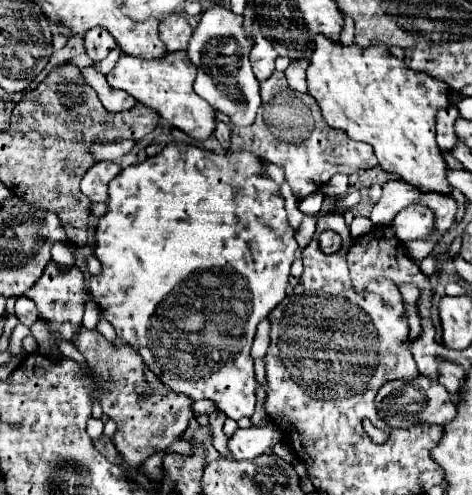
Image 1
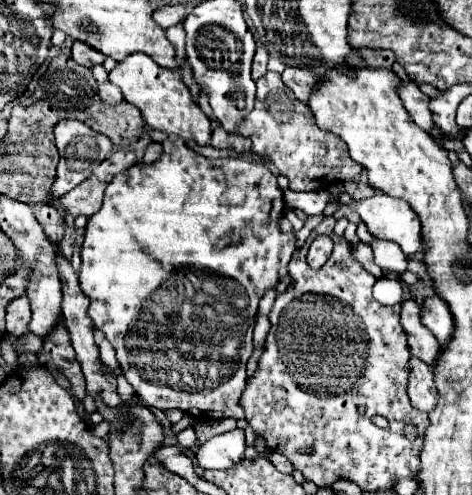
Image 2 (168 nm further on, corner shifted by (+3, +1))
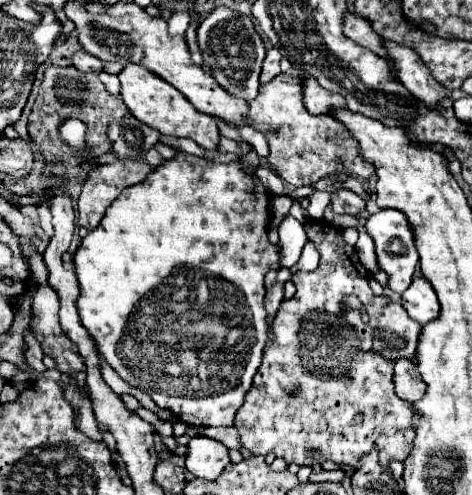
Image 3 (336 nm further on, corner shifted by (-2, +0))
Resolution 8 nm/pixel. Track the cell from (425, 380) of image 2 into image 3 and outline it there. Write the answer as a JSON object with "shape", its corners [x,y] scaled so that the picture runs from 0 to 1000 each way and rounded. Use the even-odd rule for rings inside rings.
{"shape":[[[847,723],[835,739],[835,776],[839,796],[860,812],[886,812],[903,796],[903,776],[890,764],[886,735],[877,727]]]}

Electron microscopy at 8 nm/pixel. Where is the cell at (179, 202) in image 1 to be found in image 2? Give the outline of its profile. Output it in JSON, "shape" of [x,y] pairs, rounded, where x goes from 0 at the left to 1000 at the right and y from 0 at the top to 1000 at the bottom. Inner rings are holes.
{"shape":[[[358,273],[345,285],[345,309],[328,329],[290,329],[286,337],[261,345],[231,370],[222,382],[222,402],[214,426],[189,438],[180,459],[180,483],[172,495],[172,547],[167,568],[172,584],[189,600],[189,640],[197,644],[201,665],[210,665],[222,685],[244,701],[248,729],[261,745],[265,766],[286,786],[286,794],[320,822],[333,826],[379,826],[413,846],[511,846],[515,830],[506,826],[506,802],[523,778],[519,737],[536,709],[536,657],[544,636],[544,616],[566,584],[578,584],[591,568],[591,547],[604,539],[625,507],[625,471],[595,471],[587,459],[587,442],[600,434],[600,386],[587,374],[587,358],[553,329],[536,329],[523,321],[439,321],[413,305],[405,305],[392,285],[375,273]],[[451,584],[451,588],[447,588]],[[430,632],[447,636],[430,636]],[[400,665],[409,665],[400,673]],[[426,681],[447,681],[439,693]],[[464,721],[464,725],[460,725]],[[409,774],[422,778],[409,778]],[[472,806],[472,810],[468,810]]]}

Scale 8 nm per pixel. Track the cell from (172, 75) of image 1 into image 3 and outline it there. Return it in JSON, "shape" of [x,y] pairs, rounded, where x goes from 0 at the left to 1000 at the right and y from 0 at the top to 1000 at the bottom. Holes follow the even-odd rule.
{"shape":[[[271,129],[254,149],[250,149],[254,166],[258,166],[258,182],[254,194],[267,206],[271,222],[309,255],[331,259],[335,267],[352,271],[352,275],[373,275],[373,279],[407,279],[411,287],[419,287],[428,299],[436,303],[458,303],[462,295],[462,255],[458,246],[419,226],[398,202],[394,194],[386,194],[381,186],[369,186],[369,178],[360,178],[360,170],[352,170],[352,162],[343,162],[339,154],[331,154],[326,145],[314,145],[309,137],[301,137],[297,129]]]}

